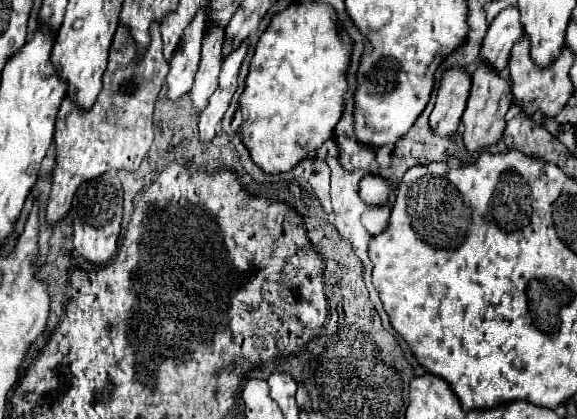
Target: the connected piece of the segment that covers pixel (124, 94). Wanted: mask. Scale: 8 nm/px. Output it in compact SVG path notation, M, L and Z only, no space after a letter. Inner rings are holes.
M153 24L151 44L145 56L139 62L129 60L123 68L115 70L123 58L135 58L135 42L129 38L129 32L125 34L125 30L119 28L111 44L109 66L103 74L103 88L93 108L83 112L69 98L63 100L55 122L55 168L51 174L51 194L45 212L47 224L53 226L67 216L73 194L83 182L97 178L107 170L131 172L139 168L153 144L153 106L169 72L169 62L163 58L161 46L159 26Z

